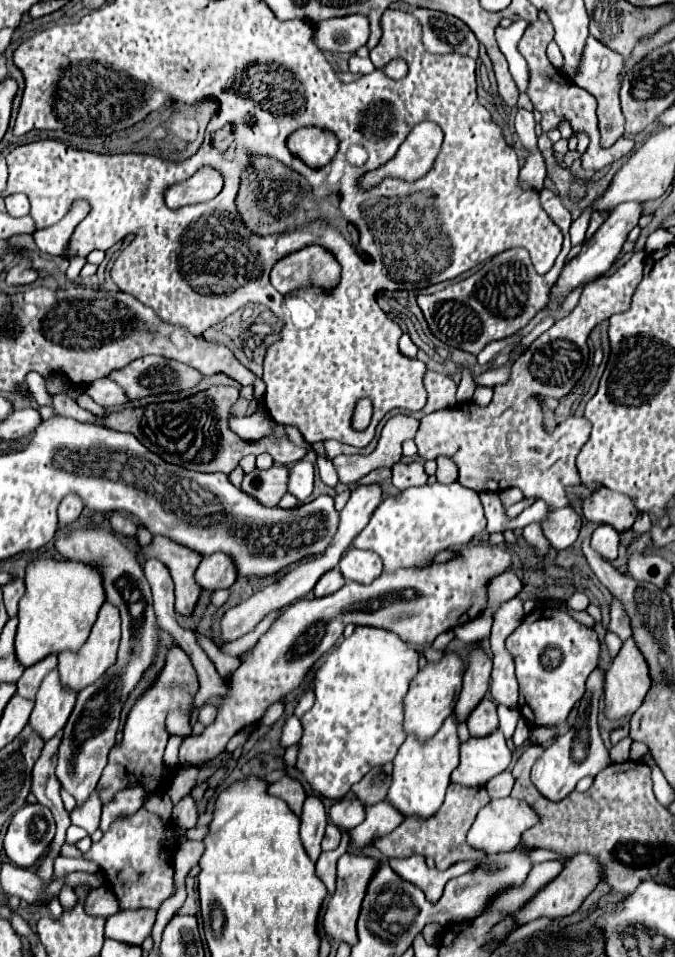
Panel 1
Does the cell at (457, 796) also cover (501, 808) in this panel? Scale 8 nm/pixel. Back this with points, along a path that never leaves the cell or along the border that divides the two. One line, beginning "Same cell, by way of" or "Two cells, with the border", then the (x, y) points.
Two cells, with the border (485, 854), (483, 851), (468, 845), (467, 834), (478, 813), (491, 800)

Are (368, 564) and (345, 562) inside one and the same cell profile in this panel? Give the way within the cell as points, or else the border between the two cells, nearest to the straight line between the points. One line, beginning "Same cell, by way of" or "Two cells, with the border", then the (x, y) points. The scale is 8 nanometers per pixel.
Same cell, by way of (357, 568)

